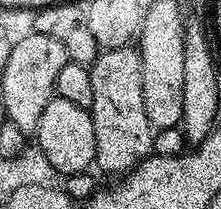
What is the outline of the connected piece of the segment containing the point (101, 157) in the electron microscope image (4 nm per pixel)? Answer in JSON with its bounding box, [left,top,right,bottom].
[89,46,155,177]

